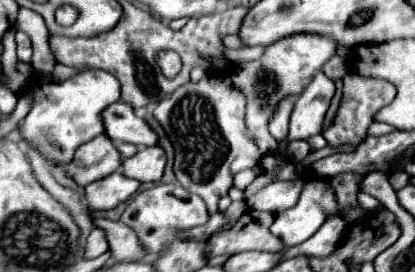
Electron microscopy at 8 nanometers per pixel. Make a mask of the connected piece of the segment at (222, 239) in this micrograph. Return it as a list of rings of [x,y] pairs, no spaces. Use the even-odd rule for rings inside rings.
[[[251,212],[251,222],[245,226],[245,218],[239,218],[235,228],[229,232],[221,232],[217,236],[209,238],[207,254],[219,256],[219,254],[237,254],[245,250],[263,250],[263,252],[281,252],[283,244],[279,238],[275,238],[269,230],[273,222],[271,212]]]

